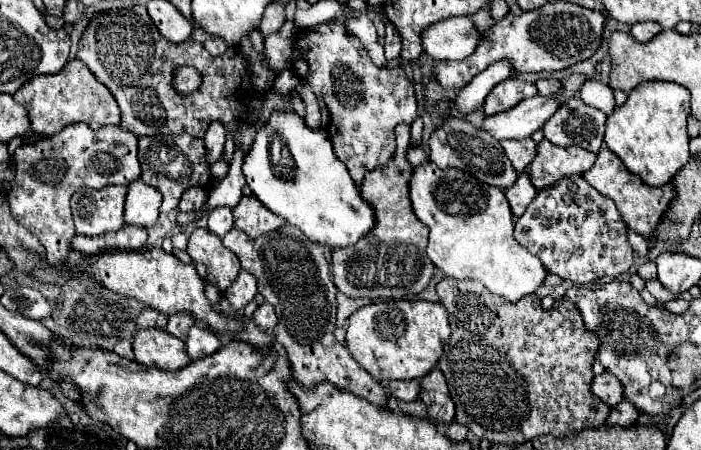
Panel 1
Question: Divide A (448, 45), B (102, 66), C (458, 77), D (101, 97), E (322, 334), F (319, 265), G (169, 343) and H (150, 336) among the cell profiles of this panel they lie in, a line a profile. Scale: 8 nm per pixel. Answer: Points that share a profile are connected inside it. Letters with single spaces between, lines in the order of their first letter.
A
B
C
D
E F
G H

